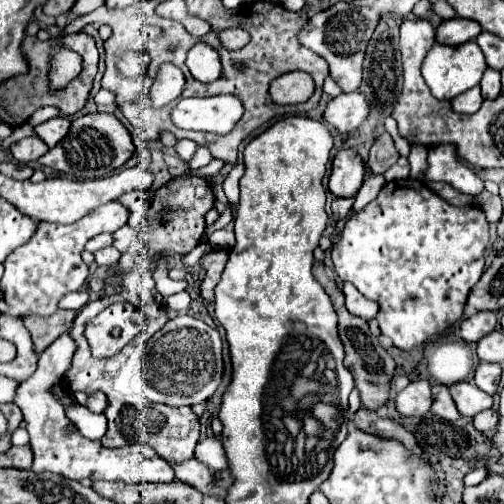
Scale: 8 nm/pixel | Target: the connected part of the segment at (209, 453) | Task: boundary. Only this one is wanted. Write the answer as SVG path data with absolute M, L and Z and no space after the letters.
M205 437L203 441L199 441L197 449L195 449L195 457L215 471L227 469L225 451L223 451L223 445L221 445L219 437Z

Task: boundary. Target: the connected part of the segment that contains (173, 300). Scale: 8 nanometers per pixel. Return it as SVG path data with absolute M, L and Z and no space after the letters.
M181 291L181 293L175 293L175 295L163 299L163 307L171 309L171 311L185 311L189 307L189 303L191 303L191 297L187 291Z

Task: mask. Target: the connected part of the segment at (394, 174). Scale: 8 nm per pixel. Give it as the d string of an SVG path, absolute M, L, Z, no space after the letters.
M400 157L385 173L387 182L398 181L409 178L410 167L407 158Z

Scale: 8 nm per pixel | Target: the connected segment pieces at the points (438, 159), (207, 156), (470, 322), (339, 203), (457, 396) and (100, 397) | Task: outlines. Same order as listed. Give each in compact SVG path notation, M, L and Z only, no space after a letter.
M437 145L429 149L429 169L425 181L445 181L461 193L479 195L483 181L455 155L453 145Z
M199 145L193 159L189 162L190 169L201 169L207 166L212 159L209 149L206 146Z
M479 311L475 313L473 317L465 319L461 323L461 329L459 329L459 335L463 341L471 343L471 341L479 341L481 337L485 337L487 333L491 333L497 325L497 317L495 313L491 311Z
M335 199L335 201L331 203L333 219L335 219L335 221L345 219L345 217L351 213L351 207L353 207L353 199Z
M463 381L463 383L449 387L449 391L451 391L451 397L453 397L459 413L465 417L473 417L473 415L493 407L493 397L483 393L481 389L477 389L473 383Z
M97 391L97 393L91 393L89 397L87 397L87 409L89 411L93 411L93 413L103 413L105 409L107 409L107 399L105 399L105 395L101 393L101 391Z

